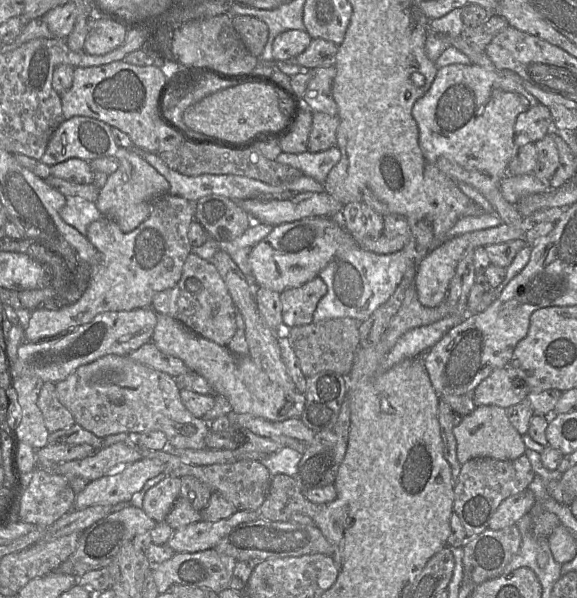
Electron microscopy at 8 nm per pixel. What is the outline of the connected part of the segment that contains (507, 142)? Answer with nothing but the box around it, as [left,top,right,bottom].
[412,64,539,225]

